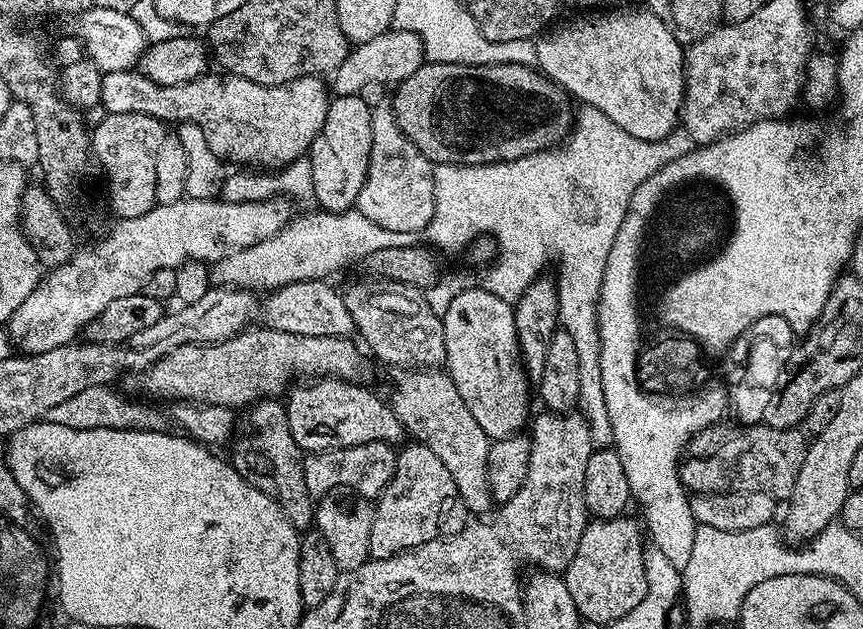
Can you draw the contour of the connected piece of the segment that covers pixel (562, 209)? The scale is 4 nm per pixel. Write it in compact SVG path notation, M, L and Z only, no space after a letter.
M584 106L575 113L574 123L568 139L555 148L547 148L541 152L526 154L522 158L507 160L506 162L494 162L493 164L437 164L432 170L434 174L434 218L424 227L423 239L437 249L445 248L448 252L456 252L459 248L467 249L472 241L479 238L479 236L491 238L496 246L496 259L487 265L485 272L488 273L485 274L484 280L482 280L482 287L487 292L503 300L515 302L538 279L543 273L540 271L551 260L556 264L560 264L560 276L558 275L556 286L558 306L560 307L559 323L562 325L563 331L568 332L570 338L574 338L574 347L578 350L578 362L580 363L578 366L578 394L580 395L578 410L588 424L590 438L596 448L607 448L612 442L610 413L606 408L606 390L603 389L602 384L602 342L600 341L600 331L596 321L600 291L602 290L602 278L606 270L606 258L610 258L610 246L614 246L614 238L618 238L618 226L622 226L622 220L626 218L626 210L630 206L630 198L634 198L634 190L638 190L638 186L642 186L642 182L646 182L646 178L650 178L658 170L662 170L662 166L674 162L674 158L682 158L682 154L690 154L693 147L694 143L690 138L690 134L686 132L684 127L677 126L673 132L666 134L666 138L661 140L643 140L642 138L634 138L634 134L626 134L626 130L622 130L622 126L614 126L614 122L610 122L610 118L606 118L606 114L602 114L602 110L594 110Z

